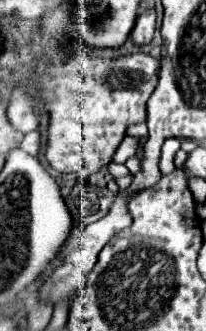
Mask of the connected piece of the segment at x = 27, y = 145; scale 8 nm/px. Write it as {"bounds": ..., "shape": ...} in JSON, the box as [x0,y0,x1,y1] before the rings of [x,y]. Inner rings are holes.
{"bounds":[19,131,39,155],"shape":[[[31,131],[31,133],[27,133],[25,137],[23,137],[23,141],[21,141],[21,145],[19,145],[25,153],[29,153],[29,155],[37,155],[37,151],[39,151],[39,133],[37,131]]]}

